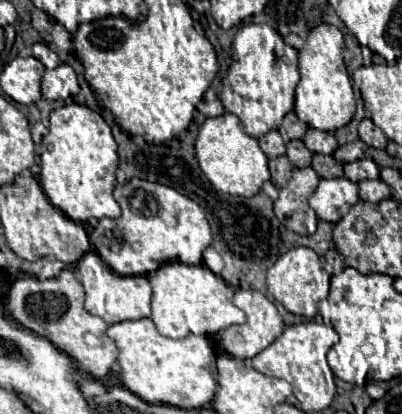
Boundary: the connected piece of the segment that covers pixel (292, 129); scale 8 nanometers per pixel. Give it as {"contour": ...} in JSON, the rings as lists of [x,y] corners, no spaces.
{"contour":[[[290,112],[290,114],[284,118],[282,125],[278,129],[285,143],[294,139],[302,140],[306,130],[308,130],[308,126],[306,126],[304,122],[300,122],[294,112]]]}

